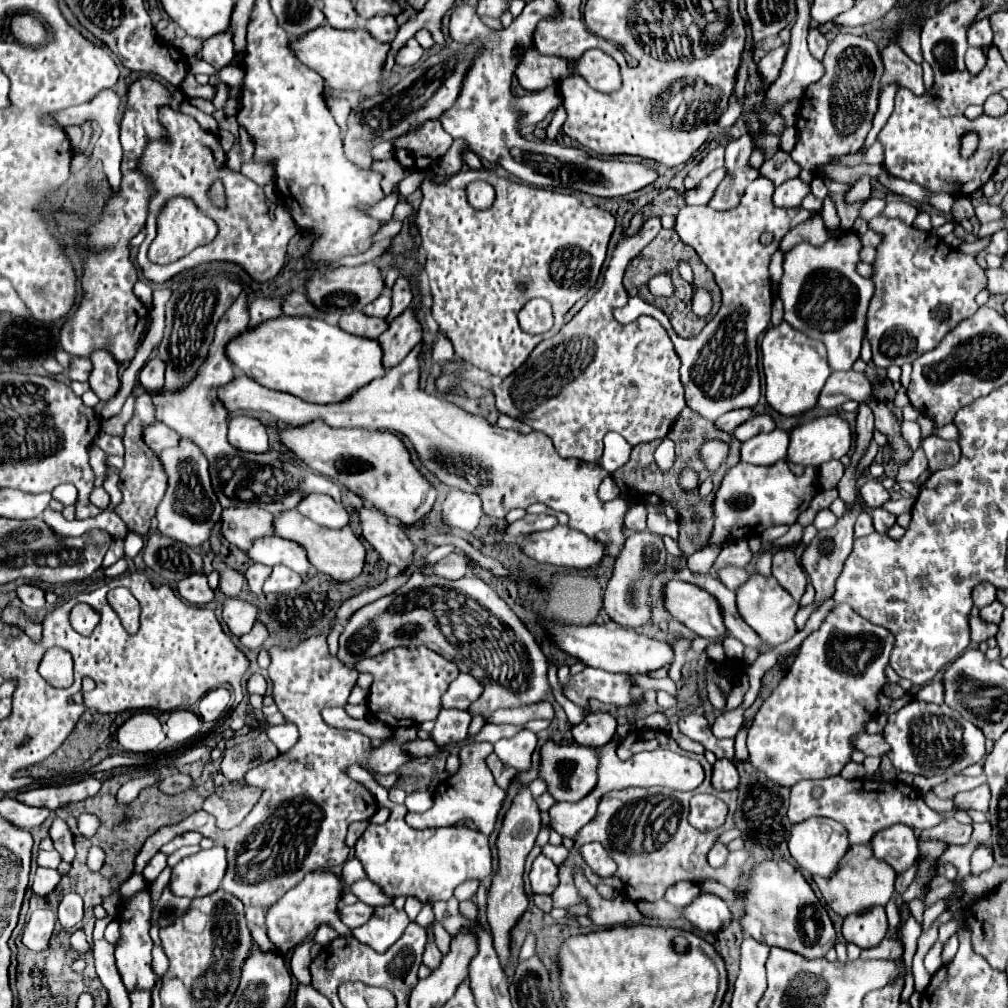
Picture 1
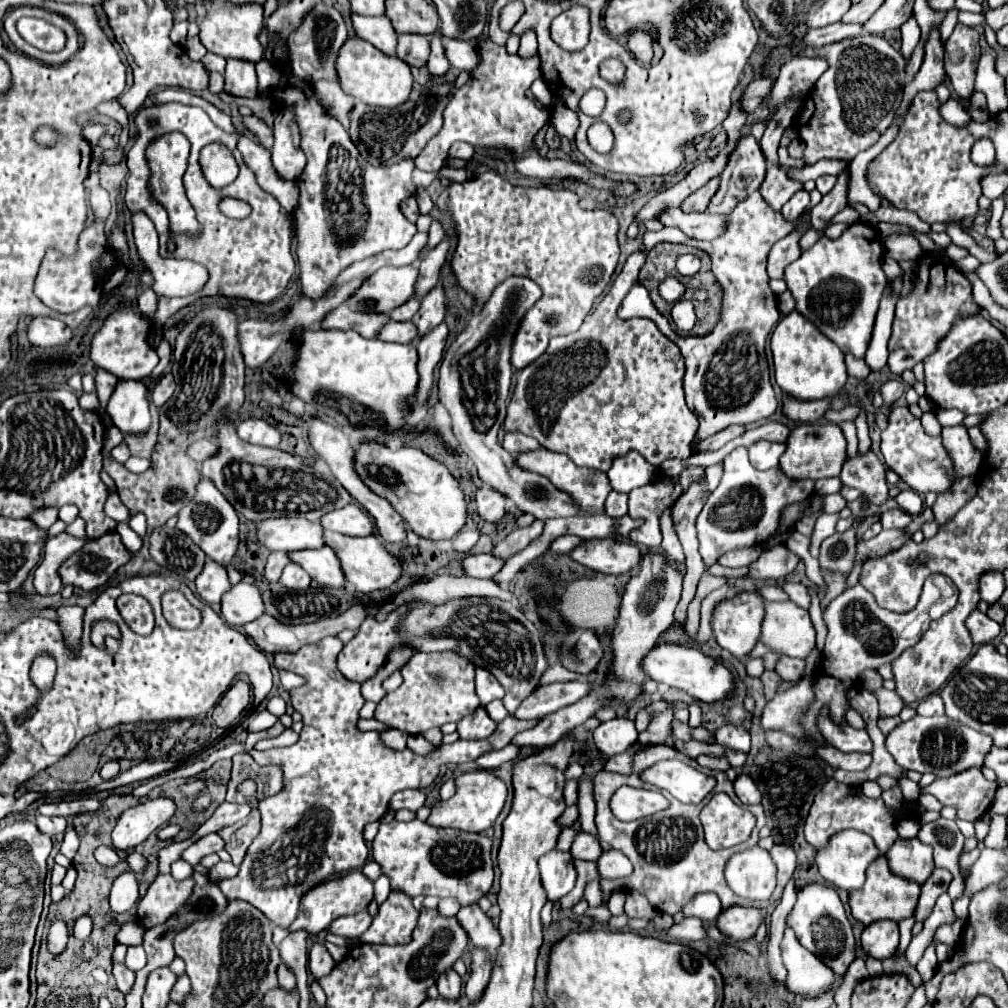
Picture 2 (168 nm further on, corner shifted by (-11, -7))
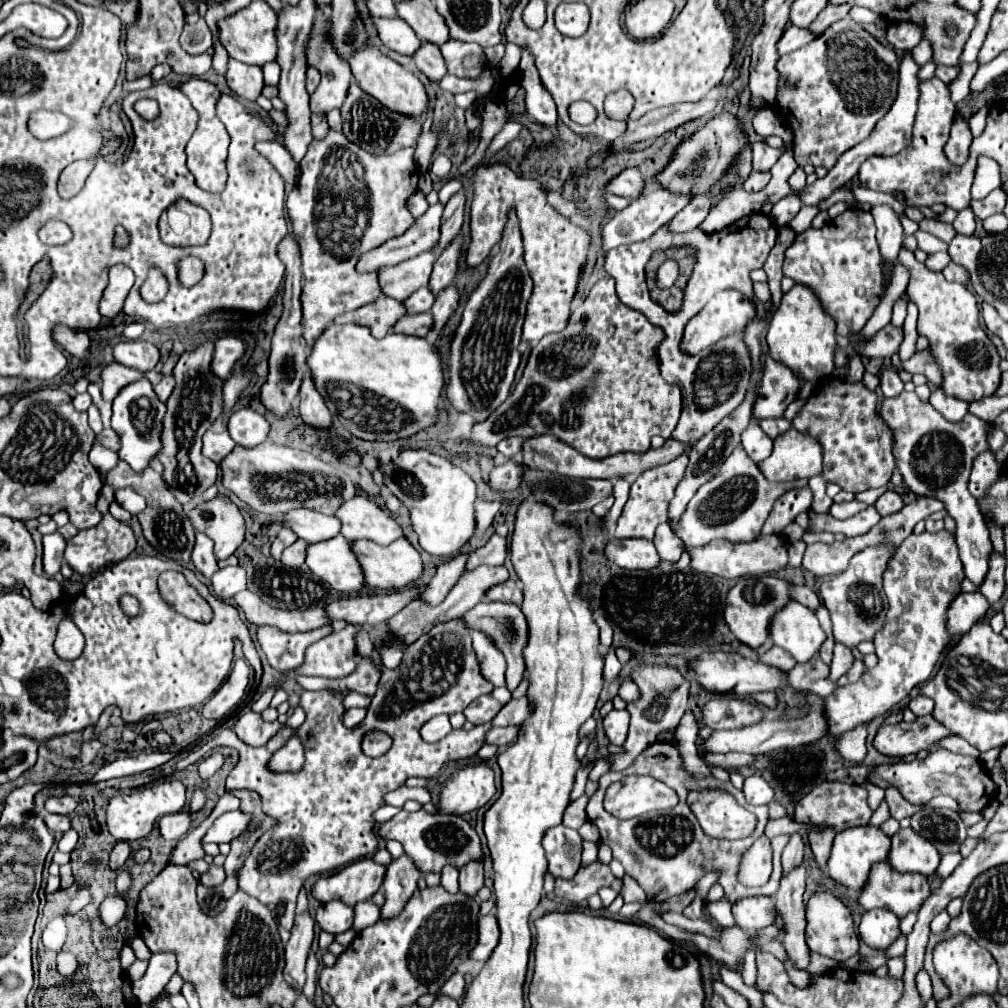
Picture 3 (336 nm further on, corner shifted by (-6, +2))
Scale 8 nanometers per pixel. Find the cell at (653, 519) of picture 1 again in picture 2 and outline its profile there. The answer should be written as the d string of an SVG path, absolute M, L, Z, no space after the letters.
M662 515L662 551L672 559L682 563L684 555L682 555L682 545L678 543L678 535L674 535L674 527L670 523L670 515Z

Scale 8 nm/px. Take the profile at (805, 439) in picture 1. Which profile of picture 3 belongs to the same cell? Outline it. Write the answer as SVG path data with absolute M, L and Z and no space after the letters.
M789 428L775 446L769 458L761 464L761 472L771 482L787 482L791 478L811 478L821 474L821 444L811 434L801 434Z

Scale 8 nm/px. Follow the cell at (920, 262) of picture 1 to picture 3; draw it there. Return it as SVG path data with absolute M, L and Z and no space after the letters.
M887 324L867 344L861 346L861 354L863 356L871 356L871 358L873 356L877 356L877 358L891 358L899 350L903 338L905 338L903 328Z

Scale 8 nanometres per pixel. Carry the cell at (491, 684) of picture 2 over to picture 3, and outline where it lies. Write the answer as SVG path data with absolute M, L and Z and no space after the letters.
M471 630L473 638L473 650L481 666L481 674L485 680L489 680L493 686L505 686L505 658L503 654L493 646L489 636L485 636L479 630Z

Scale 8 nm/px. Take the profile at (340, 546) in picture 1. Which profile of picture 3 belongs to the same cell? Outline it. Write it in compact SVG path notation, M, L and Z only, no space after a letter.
M399 538L397 542L391 542L389 546L381 546L373 540L357 540L357 542L351 542L351 546L353 546L353 554L357 554L357 560L361 562L365 584L371 588L379 588L379 590L405 588L413 580L417 580L423 570L419 552L405 538Z

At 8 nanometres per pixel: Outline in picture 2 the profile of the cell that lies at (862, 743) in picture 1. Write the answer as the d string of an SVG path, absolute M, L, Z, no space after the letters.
M822 707L816 717L818 733L836 749L844 753L872 753L872 741L864 729L854 729L850 725L840 725L830 717L830 709Z

